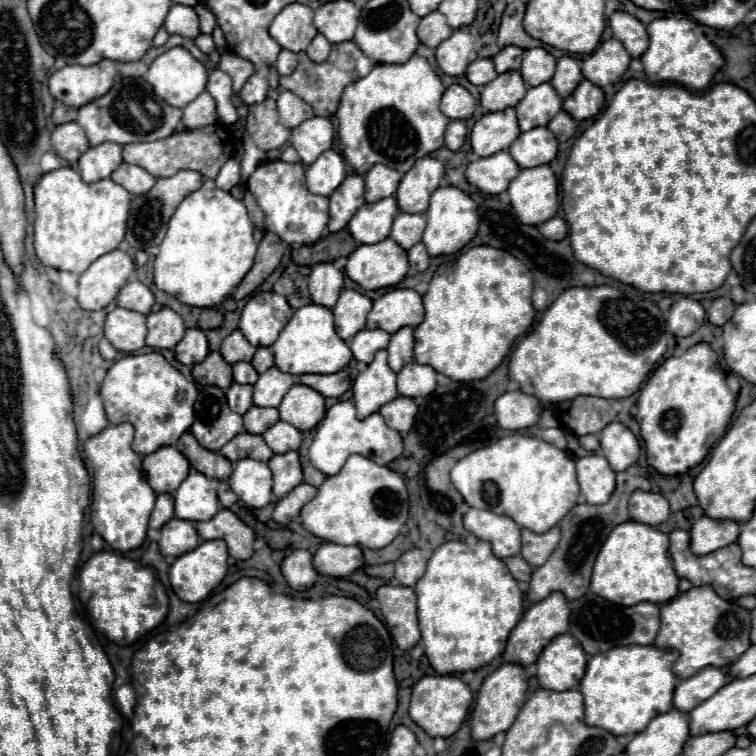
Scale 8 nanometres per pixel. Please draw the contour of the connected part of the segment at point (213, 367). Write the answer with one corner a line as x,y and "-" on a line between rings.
210,352
204,362
192,368
192,376
202,386
228,388
232,384
232,366
220,356
220,352

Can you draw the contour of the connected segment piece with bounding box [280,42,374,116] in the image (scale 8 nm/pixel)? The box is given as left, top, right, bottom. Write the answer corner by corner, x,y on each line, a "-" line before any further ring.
340,42
340,44
332,46
328,60
324,60
320,64
312,62
304,52
300,52
296,70
290,76
280,76
280,88
290,90
296,96
300,96
302,100
306,100
314,108
316,116
334,116
344,88
348,84
364,78
372,68
374,68
374,62
364,52
360,52
360,48
354,42

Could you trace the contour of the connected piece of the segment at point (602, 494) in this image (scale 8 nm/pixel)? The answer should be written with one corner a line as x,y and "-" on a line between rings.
586,456
576,460
578,484
588,504
606,504
616,488
614,472
604,456

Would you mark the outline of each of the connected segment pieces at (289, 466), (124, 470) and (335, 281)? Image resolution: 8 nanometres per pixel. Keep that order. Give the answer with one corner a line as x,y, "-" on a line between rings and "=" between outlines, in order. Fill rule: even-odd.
298,452
274,454
272,460
268,460
268,466
274,476
272,494
276,498
284,498
292,488
296,488
302,482
302,468
298,462
=
128,422
110,424
100,434
88,438
83,449
84,463
92,466
94,474
90,506
92,526
114,550
120,552
128,552
142,546
148,530
148,518
156,500
154,490
148,486
142,474
142,460
132,450
132,438
134,438
132,424
=
330,262
316,264
308,278
308,292
314,304
332,308
344,286
344,276

